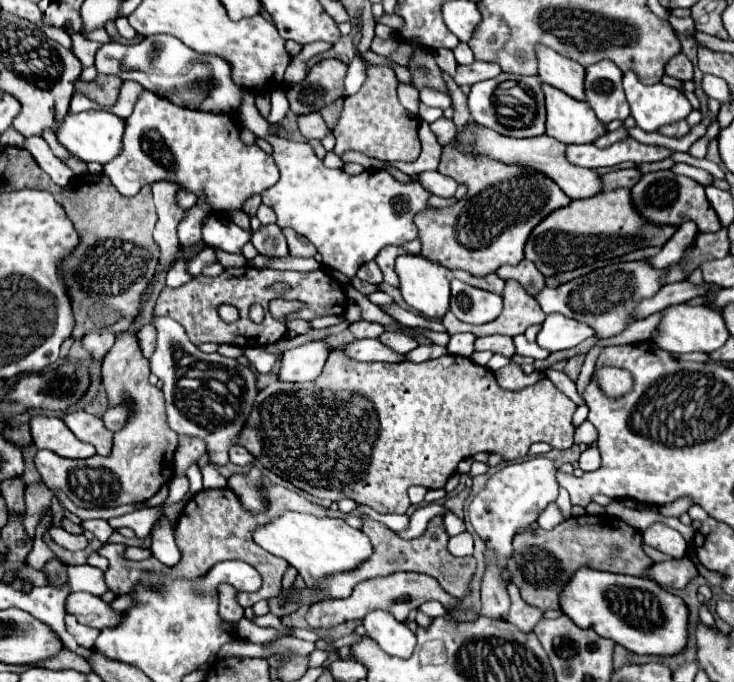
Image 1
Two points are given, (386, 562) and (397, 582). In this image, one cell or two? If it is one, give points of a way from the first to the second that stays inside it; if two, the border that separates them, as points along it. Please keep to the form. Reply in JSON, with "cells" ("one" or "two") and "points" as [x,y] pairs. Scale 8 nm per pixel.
{"cells":"two","points":[[328,598],[347,598],[351,595],[357,583],[367,579],[398,572],[417,572],[435,578],[448,594],[460,599]]}

